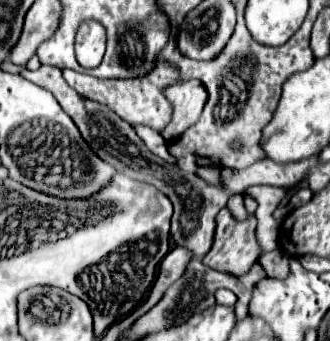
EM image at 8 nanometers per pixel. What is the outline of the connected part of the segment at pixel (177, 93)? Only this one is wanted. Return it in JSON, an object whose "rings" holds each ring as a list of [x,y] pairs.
{"rings":[[[186,80],[166,88],[168,100],[178,100],[180,118],[188,118],[188,128],[198,122],[204,104],[208,100],[208,92],[200,80]]]}

